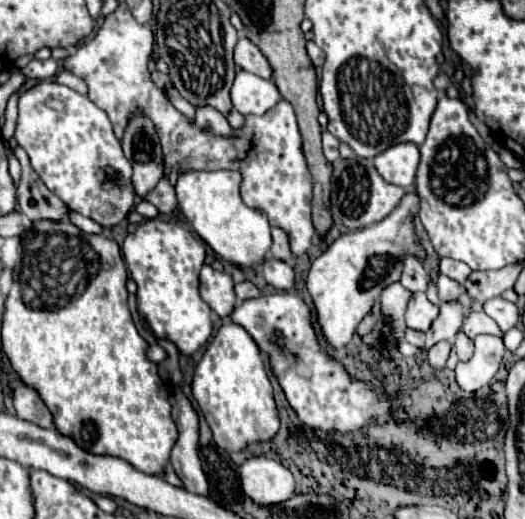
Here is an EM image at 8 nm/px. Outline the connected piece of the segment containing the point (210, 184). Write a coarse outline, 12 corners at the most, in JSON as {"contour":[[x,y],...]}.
{"contour":[[187,170],[181,212],[215,254],[261,264],[267,214],[241,198],[241,172]]}

